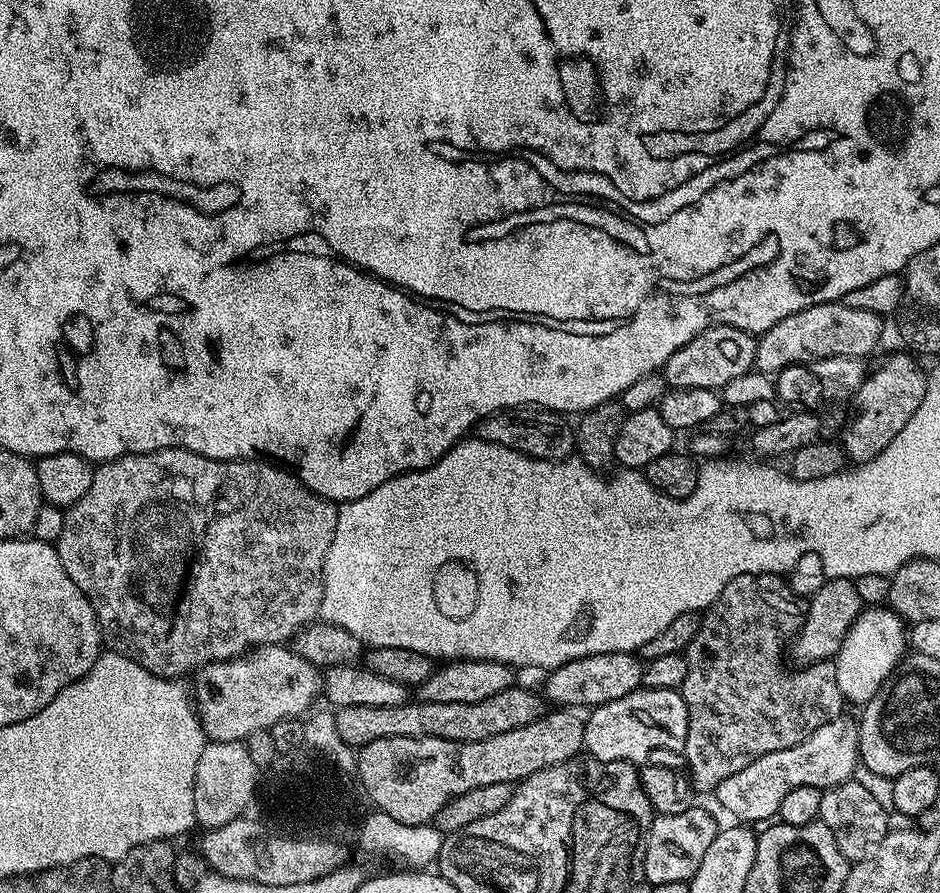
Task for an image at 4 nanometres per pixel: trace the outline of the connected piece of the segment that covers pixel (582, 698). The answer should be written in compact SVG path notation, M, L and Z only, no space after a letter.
M607 652L574 658L547 673L548 681L542 687L547 703L564 708L593 708L614 702L614 698L626 698L644 682L644 664L634 652Z

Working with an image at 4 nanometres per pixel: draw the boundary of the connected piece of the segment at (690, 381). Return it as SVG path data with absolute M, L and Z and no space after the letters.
M715 324L698 333L682 350L674 350L670 358L665 362L662 374L666 378L669 389L674 388L714 388L723 390L726 382L738 378L742 374L753 371L756 363L756 341L753 333L726 326Z

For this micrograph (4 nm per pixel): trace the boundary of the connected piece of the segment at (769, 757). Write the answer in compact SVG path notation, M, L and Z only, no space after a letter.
M848 714L835 716L826 726L818 726L806 742L798 742L798 746L790 746L786 750L774 750L774 754L762 754L746 770L738 770L738 774L730 774L726 782L722 782L716 787L714 799L725 808L732 816L737 816L737 821L752 822L748 820L764 820L768 822L779 813L782 806L782 798L790 794L790 790L795 790L798 786L814 786L818 789L833 788L842 782L853 779L856 769L860 764L860 726L855 719L852 720Z

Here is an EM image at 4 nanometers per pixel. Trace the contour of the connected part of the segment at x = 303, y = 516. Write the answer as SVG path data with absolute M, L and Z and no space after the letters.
M163 448L162 450L154 450L153 452L139 452L133 456L120 456L117 460L101 463L92 473L90 490L86 490L86 494L82 494L80 501L65 511L64 521L62 522L62 534L56 540L54 547L58 558L62 562L62 570L66 570L66 574L70 574L70 578L74 578L74 586L78 586L78 590L82 590L82 594L86 594L90 606L96 612L96 621L100 624L100 635L103 643L111 651L122 654L134 662L138 662L138 666L150 670L150 674L162 676L166 680L176 680L177 678L184 678L180 676L186 675L188 671L192 674L199 672L207 664L213 664L215 660L232 660L235 656L243 656L249 650L262 648L265 644L284 644L285 642L291 641L297 632L301 632L306 625L313 623L319 617L322 590L324 589L326 550L330 550L330 542L334 538L336 509L337 505L333 501L324 500L318 494L314 494L297 476L292 475L291 472L285 470L283 467L277 466L275 463L262 460L215 460L214 458L206 458L202 454L191 452L185 448Z

